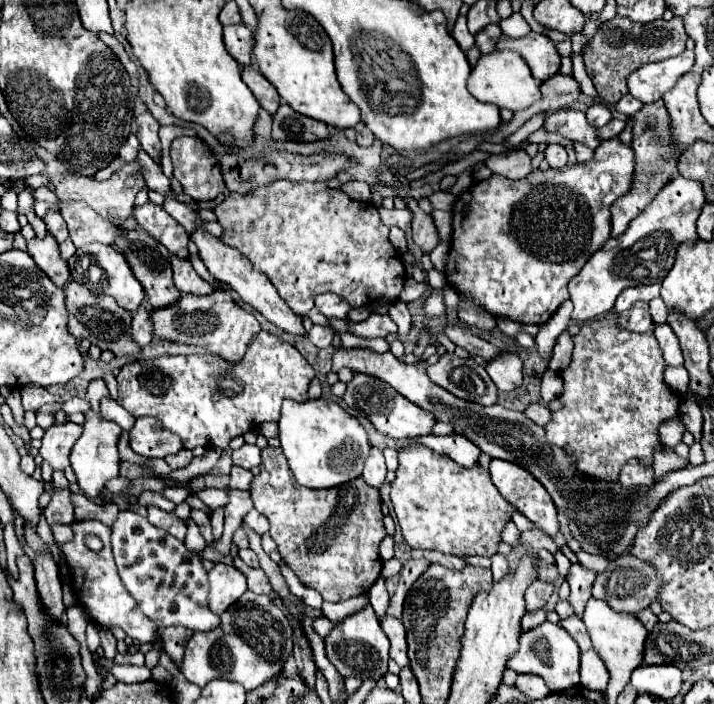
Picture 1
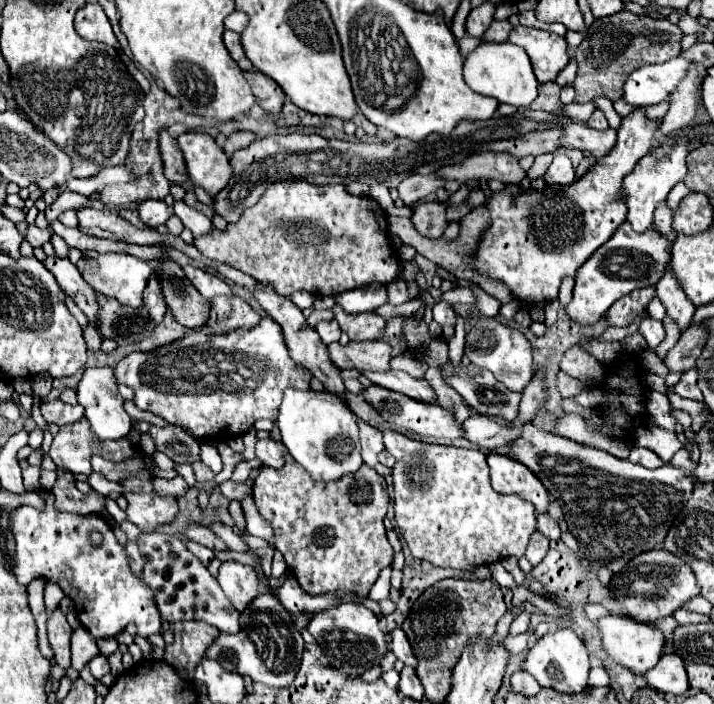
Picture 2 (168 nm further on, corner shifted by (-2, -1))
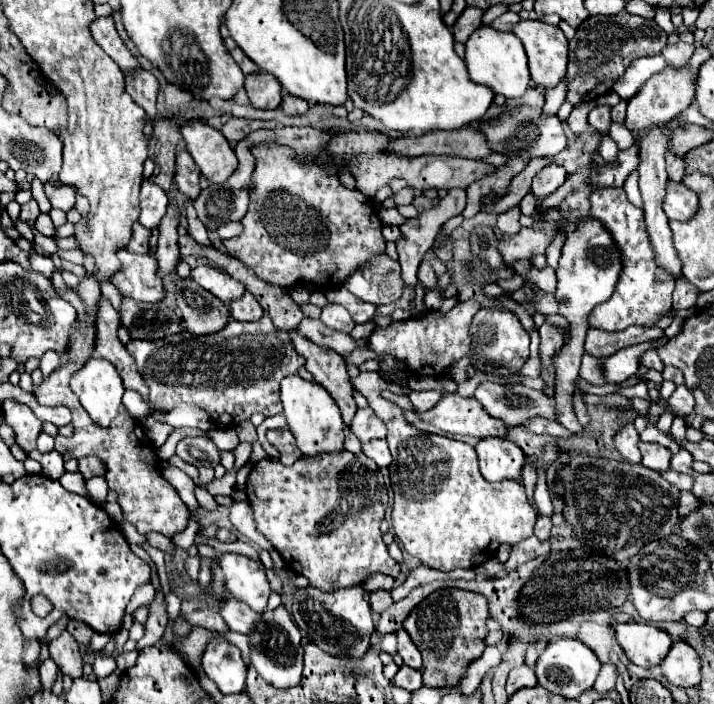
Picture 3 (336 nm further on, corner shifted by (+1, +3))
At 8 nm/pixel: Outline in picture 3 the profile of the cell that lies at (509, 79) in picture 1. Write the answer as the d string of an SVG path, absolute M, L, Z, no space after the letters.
M482 26L476 30L466 42L464 56L470 80L482 86L488 86L494 94L502 94L506 98L520 98L530 88L530 72L526 64L526 54L522 42L510 32L498 32L490 26Z

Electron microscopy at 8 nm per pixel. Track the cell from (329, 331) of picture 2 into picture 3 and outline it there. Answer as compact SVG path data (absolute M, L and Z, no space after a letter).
M326 304L322 308L320 322L324 326L328 326L330 330L338 330L338 332L352 332L352 328L354 328L354 322L352 322L348 310L344 310L344 306L336 306L336 304Z

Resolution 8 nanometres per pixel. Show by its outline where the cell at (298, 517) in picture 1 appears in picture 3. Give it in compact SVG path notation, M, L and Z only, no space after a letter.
M344 452L344 454L320 454L316 458L298 458L292 466L284 466L280 464L278 460L260 460L258 464L252 466L252 472L248 476L248 482L246 482L246 494L248 494L248 502L252 506L252 512L254 512L254 522L256 522L256 530L260 534L266 536L266 540L280 552L284 564L288 570L292 570L294 574L300 574L300 576L306 576L310 580L310 586L318 588L318 590L324 590L324 592L330 592L330 590L338 590L342 586L362 586L372 574L388 574L392 578L396 578L400 574L400 564L388 554L388 548L382 540L382 532L380 532L380 522L384 518L384 512L386 512L386 504L388 504L388 494L386 494L386 486L384 486L384 478L378 470L378 466L366 458L364 454L350 454L350 452Z

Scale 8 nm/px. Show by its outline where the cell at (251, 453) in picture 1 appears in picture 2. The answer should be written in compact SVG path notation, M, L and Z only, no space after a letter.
M265 438L265 440L257 440L255 444L255 456L263 460L263 464L279 468L283 466L283 456L285 456L287 448L283 442L277 442L273 438Z

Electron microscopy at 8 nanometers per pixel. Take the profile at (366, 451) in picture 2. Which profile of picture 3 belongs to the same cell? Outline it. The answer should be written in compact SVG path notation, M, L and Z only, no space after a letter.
M370 406L356 410L356 416L354 416L352 424L350 424L350 432L352 432L362 444L386 436L384 424L380 424L380 418L376 418L376 414L374 414L374 410L372 410Z

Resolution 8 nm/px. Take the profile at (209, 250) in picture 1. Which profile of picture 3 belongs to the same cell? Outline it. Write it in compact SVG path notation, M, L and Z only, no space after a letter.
M298 328L286 330L294 350L306 358L306 370L314 376L314 380L328 390L328 394L336 400L336 404L342 410L344 422L352 422L352 416L356 412L356 402L352 398L352 384L350 376L346 374L346 364L340 354L326 346L316 346L312 340L304 338Z

